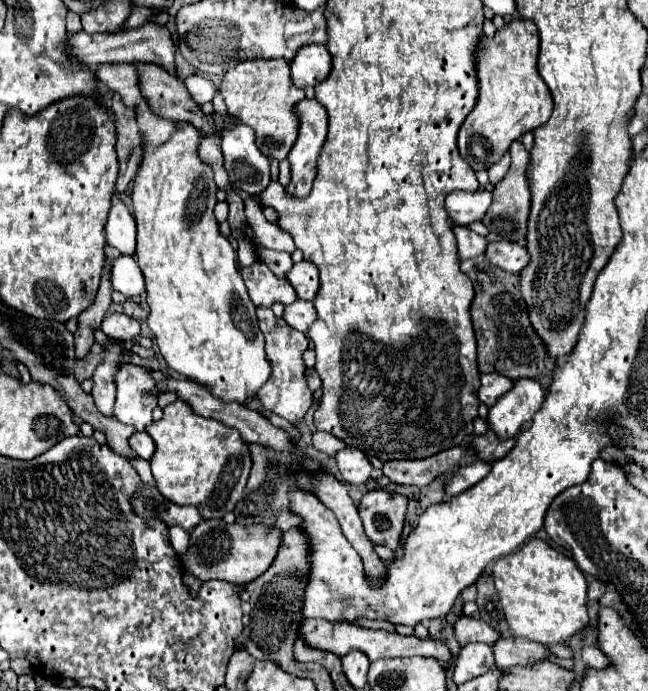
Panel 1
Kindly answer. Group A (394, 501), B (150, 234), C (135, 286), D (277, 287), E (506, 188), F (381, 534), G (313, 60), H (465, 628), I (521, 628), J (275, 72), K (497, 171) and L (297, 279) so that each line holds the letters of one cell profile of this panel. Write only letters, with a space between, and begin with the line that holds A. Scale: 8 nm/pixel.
A F
B
C
D
E
G
H
I
J
K
L

